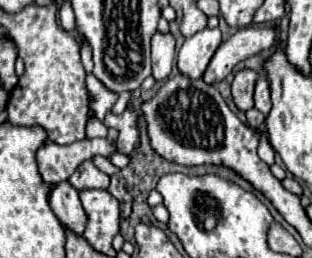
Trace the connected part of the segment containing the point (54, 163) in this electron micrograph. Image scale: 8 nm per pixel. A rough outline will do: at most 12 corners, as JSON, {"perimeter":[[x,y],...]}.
{"perimeter":[[45,141],[37,167],[45,183],[68,179],[93,155],[111,157],[115,141]]}

